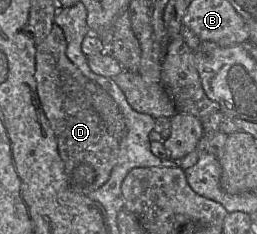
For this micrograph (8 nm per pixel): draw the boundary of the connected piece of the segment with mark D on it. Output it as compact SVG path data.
M53 23L49 35L36 46L35 80L42 109L57 140L70 189L85 195L96 191L109 179L117 163L119 141L107 131L85 93L87 78L66 55L67 41L61 27Z

